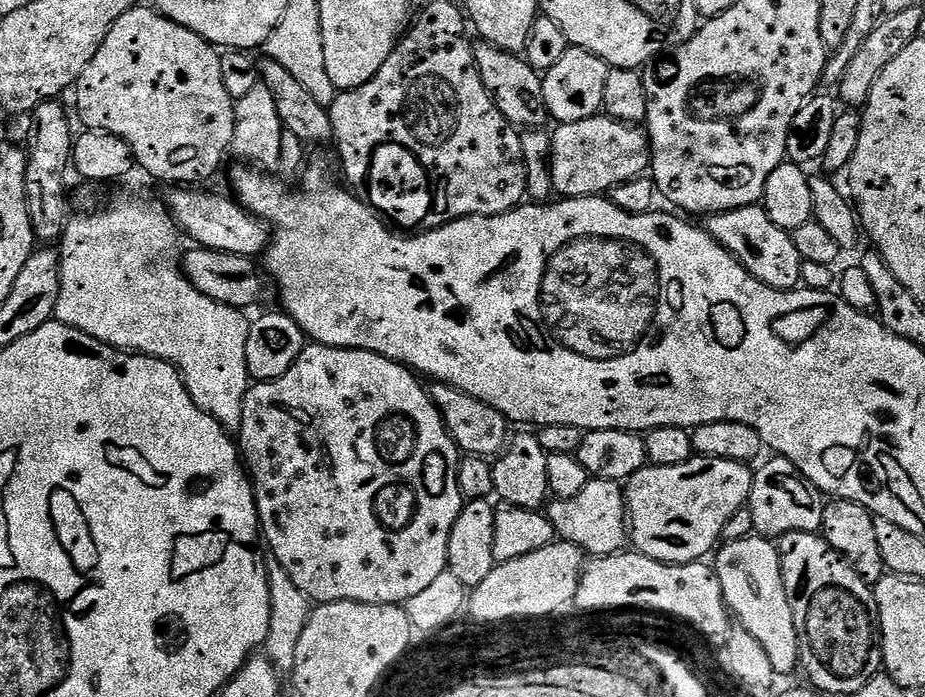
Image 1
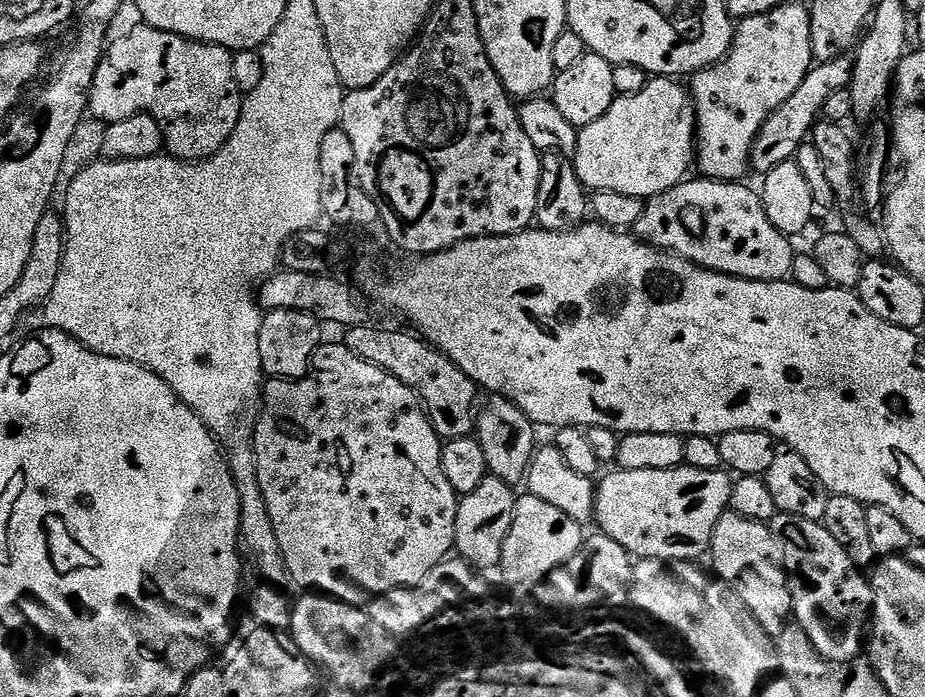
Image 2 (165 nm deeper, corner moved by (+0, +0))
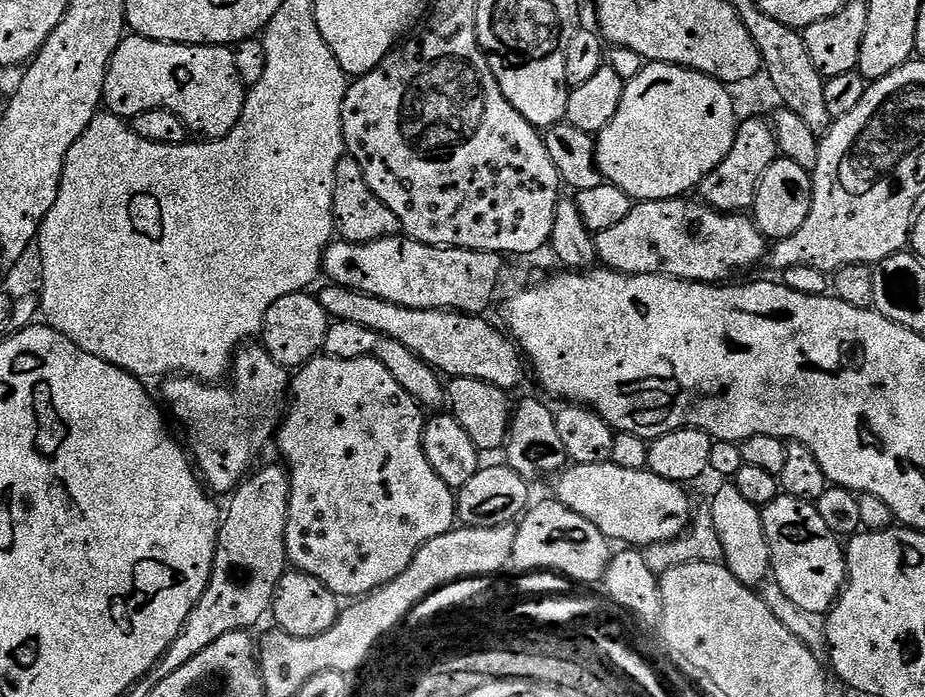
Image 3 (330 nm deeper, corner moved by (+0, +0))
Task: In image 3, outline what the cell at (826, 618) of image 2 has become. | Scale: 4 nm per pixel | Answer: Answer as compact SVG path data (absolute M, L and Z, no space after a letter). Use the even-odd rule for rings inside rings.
M783 494L762 509L764 533L772 555L771 575L783 593L802 610L824 616L832 611L848 579L846 548L826 526L815 503Z

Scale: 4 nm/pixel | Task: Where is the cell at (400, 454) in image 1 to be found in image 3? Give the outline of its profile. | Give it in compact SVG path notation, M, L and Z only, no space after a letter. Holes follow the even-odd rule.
M323 354L314 360L308 361L291 377L290 395L286 400L286 411L280 421L280 427L274 437L274 444L280 447L284 455L283 463L288 470L288 481L290 482L290 498L288 499L288 517L286 518L286 550L291 567L298 572L305 572L318 582L326 585L334 595L347 598L363 598L371 596L382 586L394 582L414 562L414 554L430 538L438 538L442 534L451 532L457 527L458 517L456 515L457 493L438 474L434 474L434 466L424 453L422 438L424 437L424 421L426 419L425 409L417 404L410 393L402 390L398 382L394 382L394 374L382 366L375 356L363 356L353 360L339 360L333 356Z

